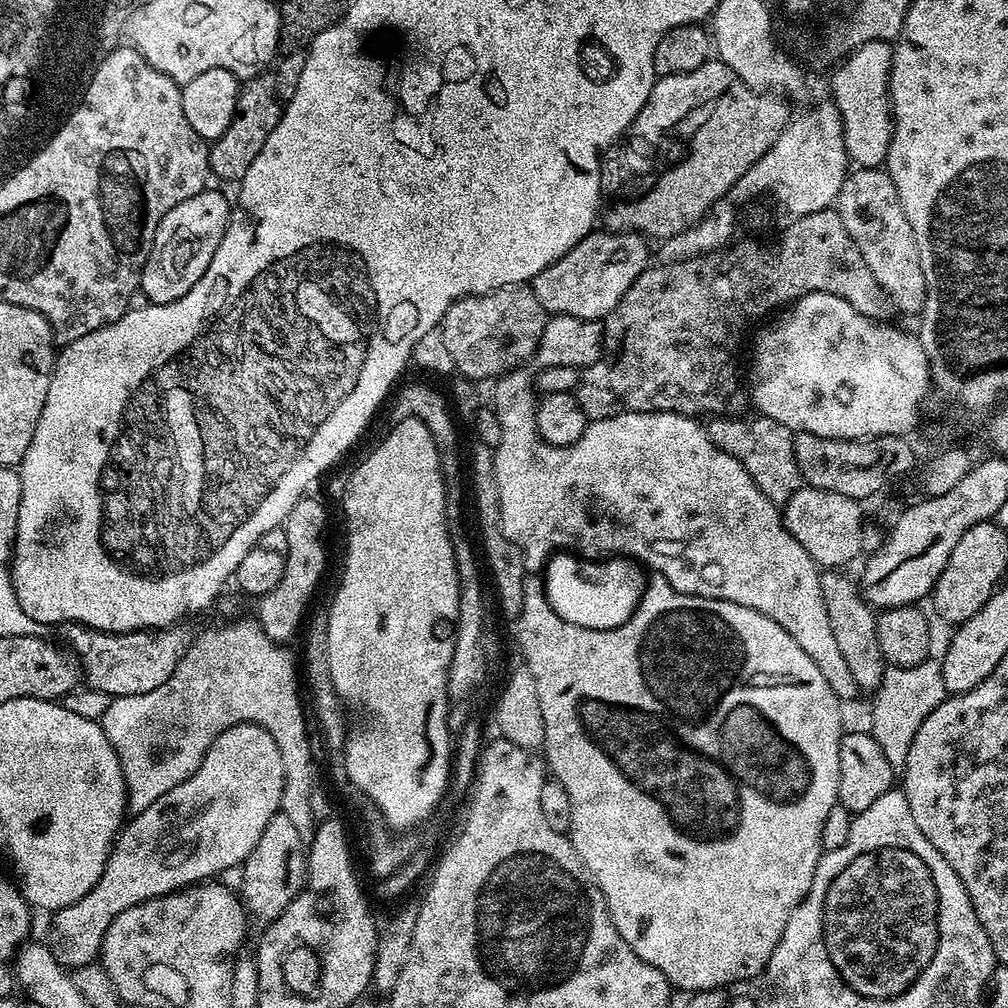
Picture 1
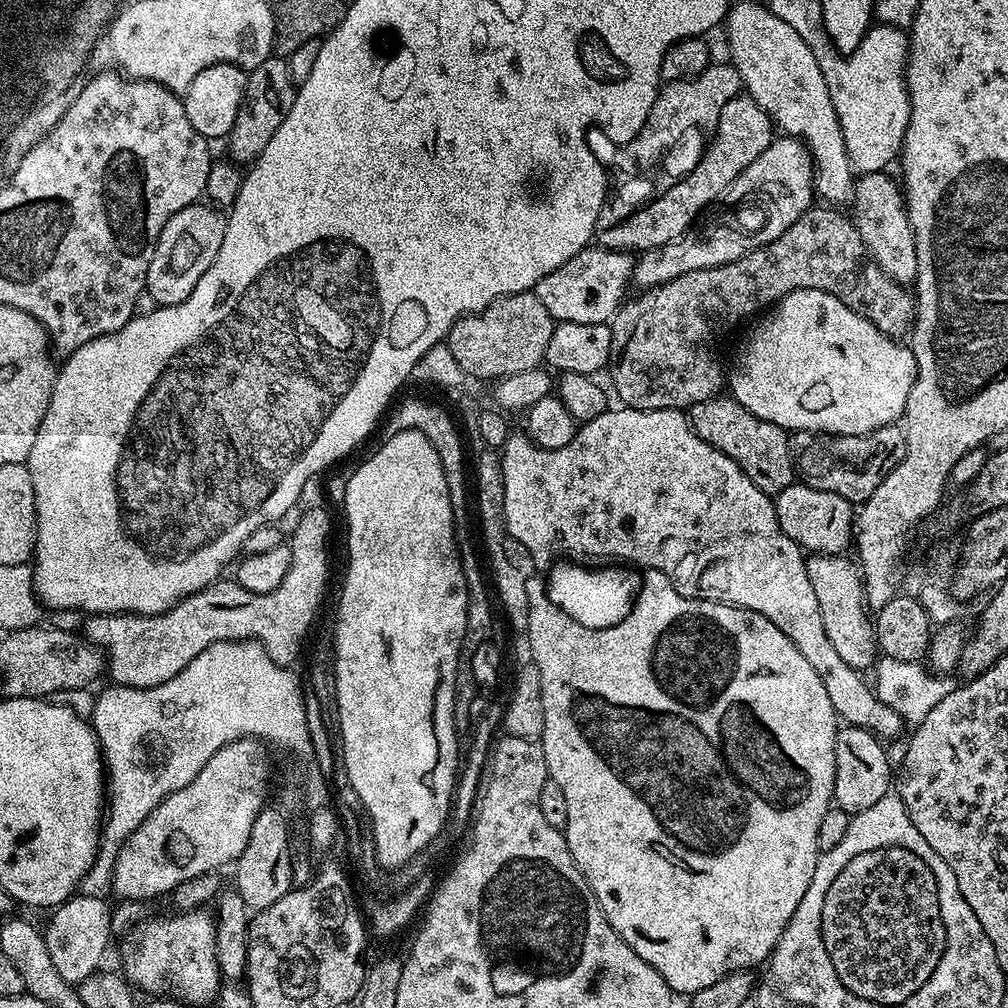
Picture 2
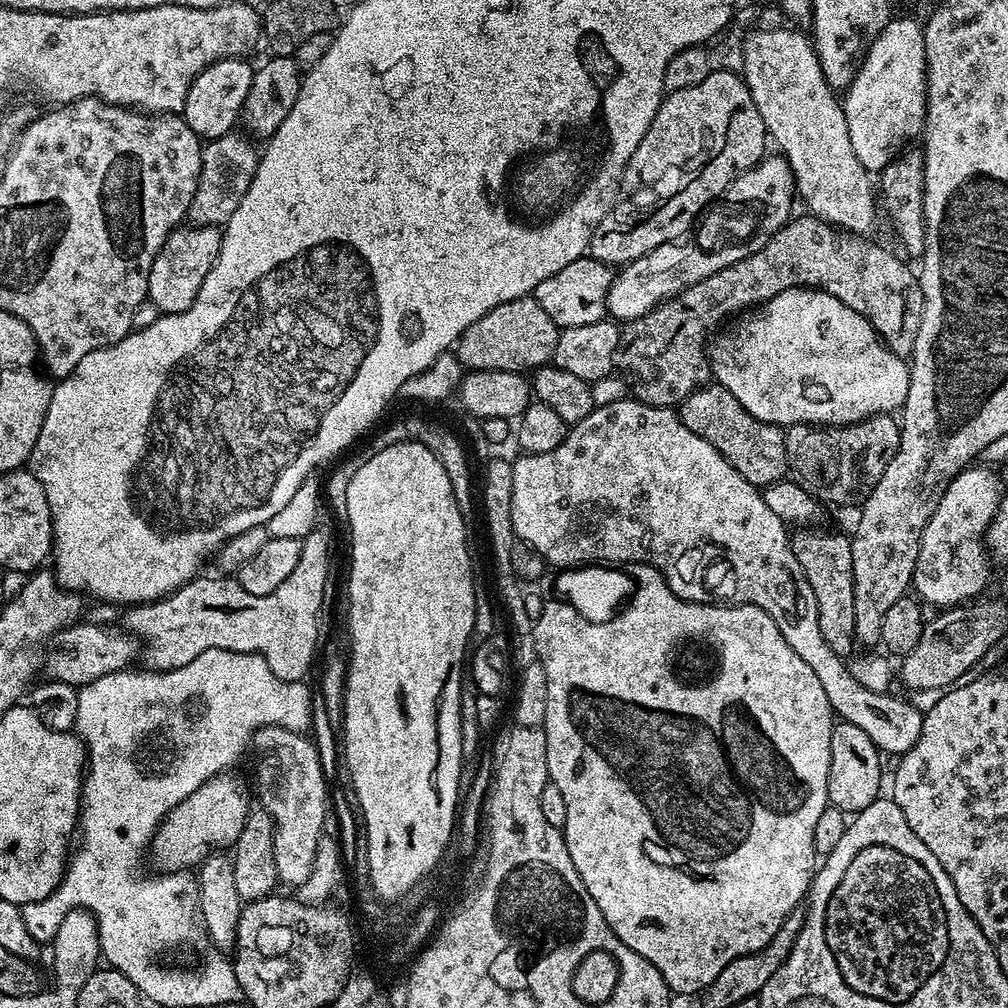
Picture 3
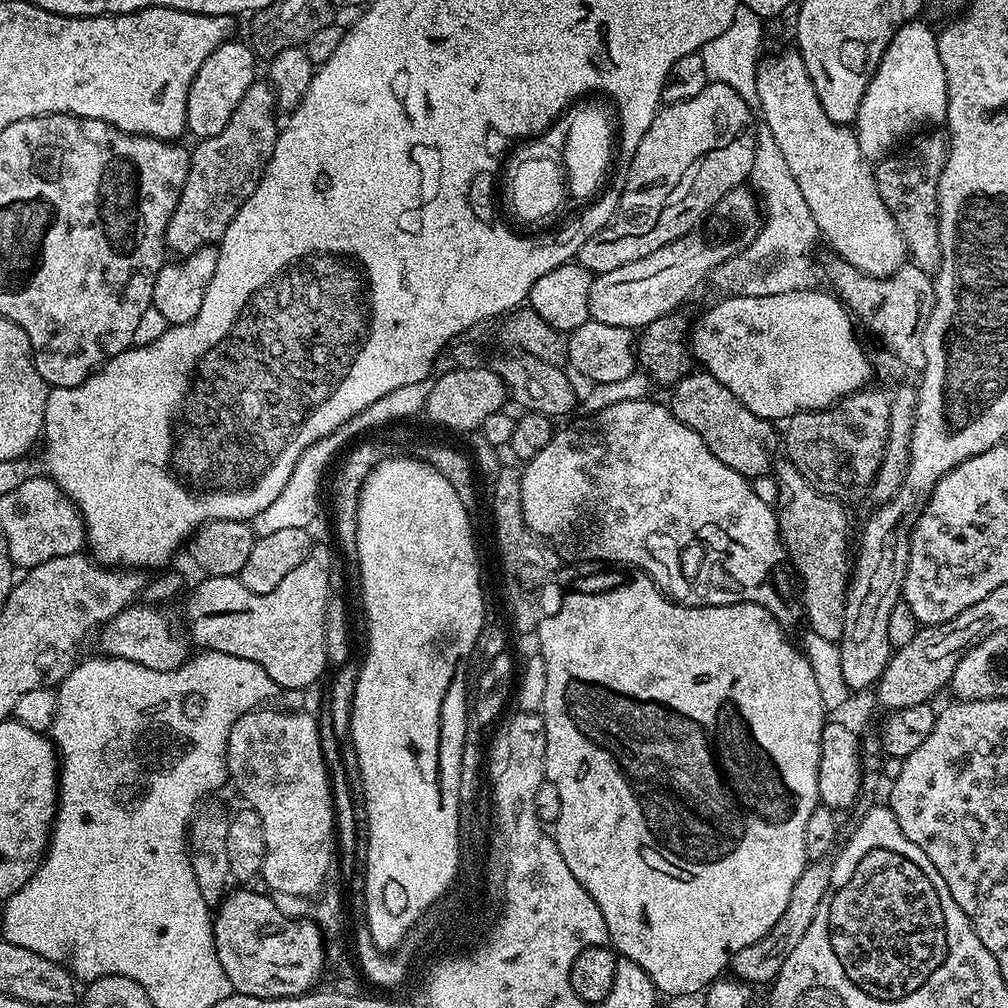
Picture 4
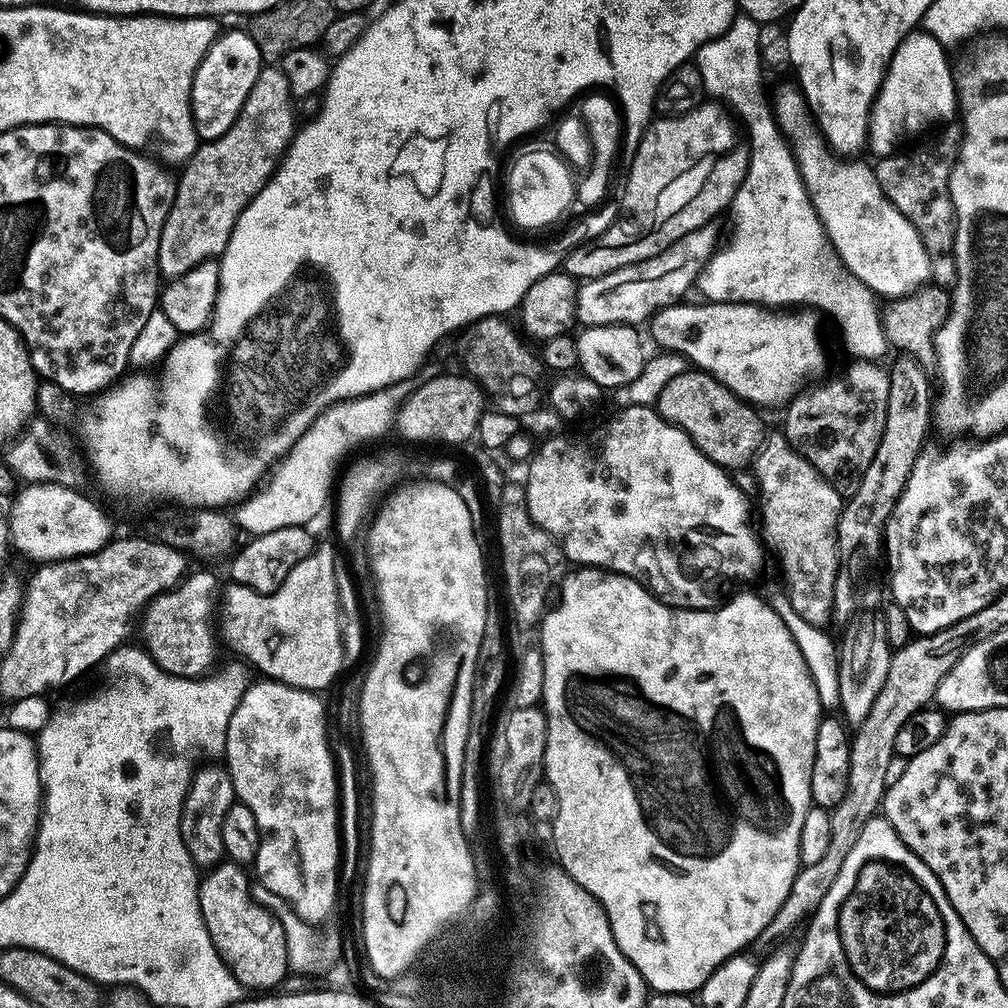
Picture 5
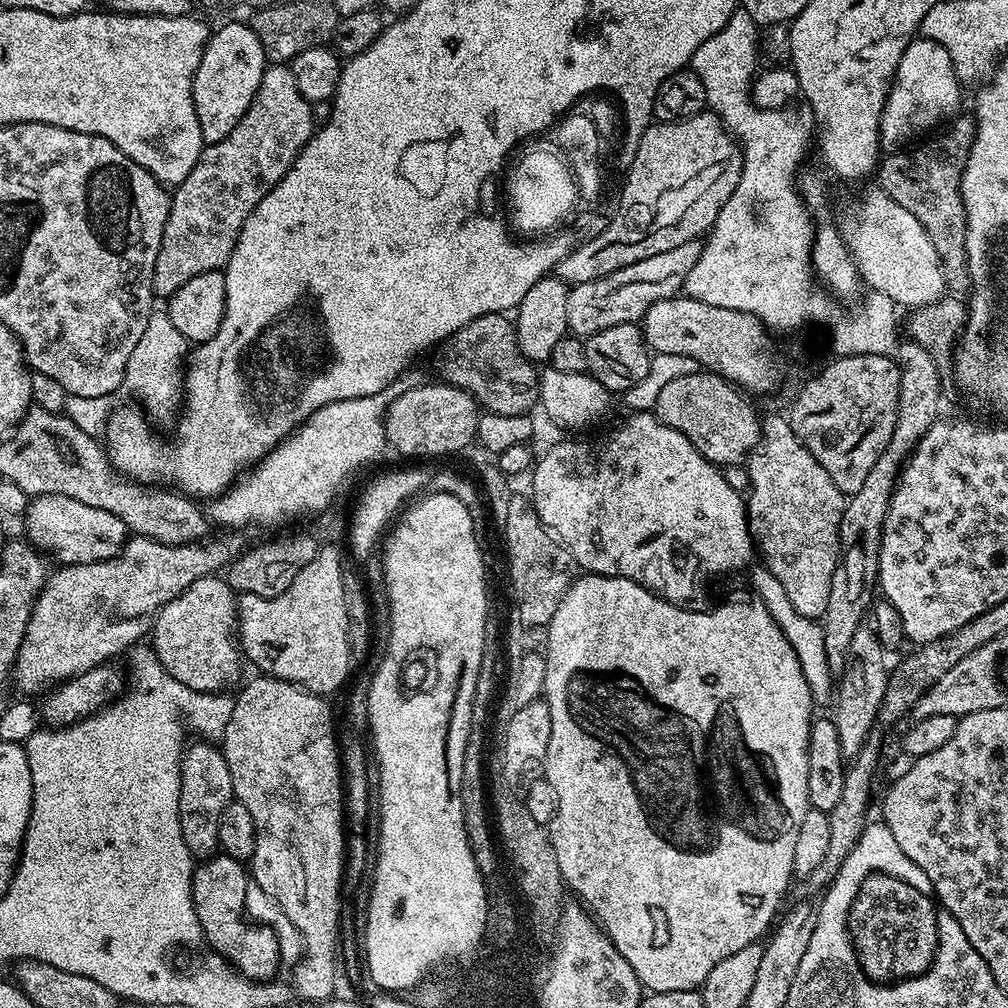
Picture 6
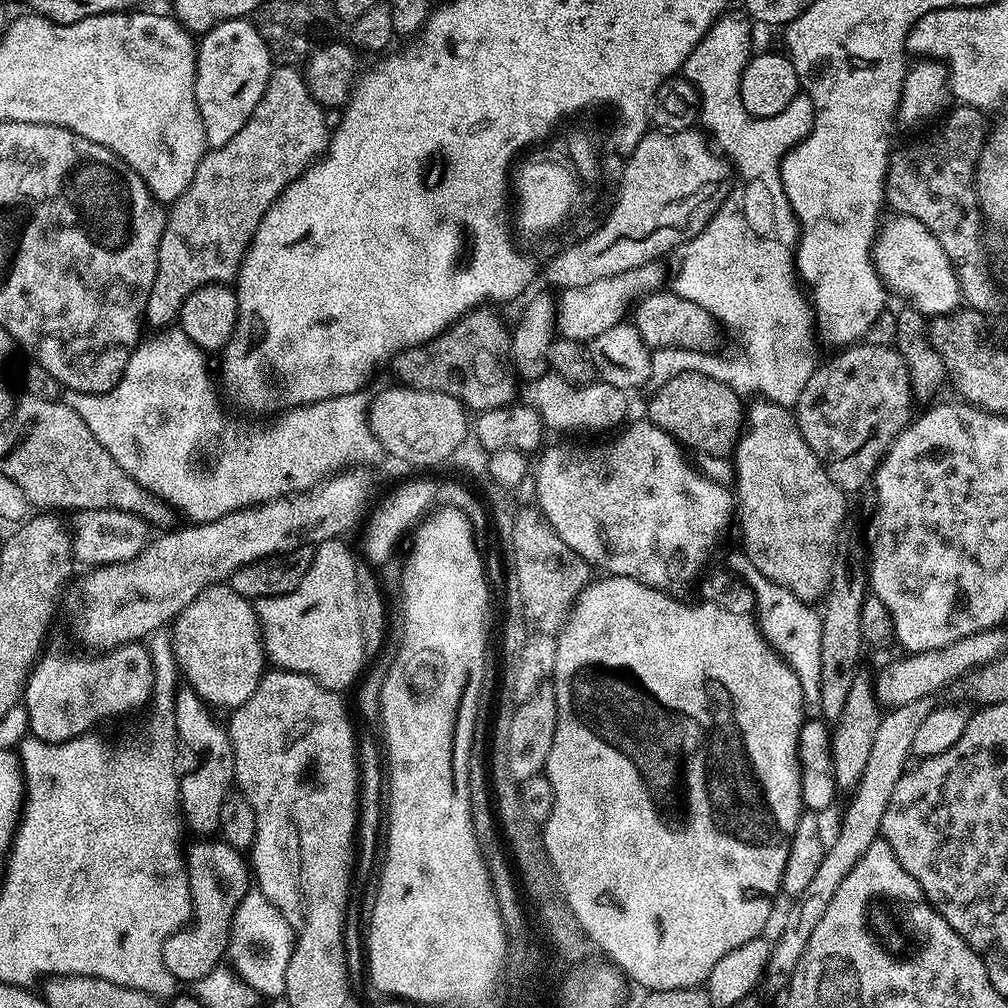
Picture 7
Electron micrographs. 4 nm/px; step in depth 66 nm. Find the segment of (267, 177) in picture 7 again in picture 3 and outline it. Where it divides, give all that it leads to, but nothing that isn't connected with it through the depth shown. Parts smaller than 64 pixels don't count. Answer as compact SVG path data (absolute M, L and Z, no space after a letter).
M233 130L227 132L225 136L219 136L204 144L202 174L198 178L198 190L194 190L194 198L188 207L187 219L193 225L223 226L227 224L230 214L234 214L242 198L246 198L246 190L250 190L250 182L254 182L260 152L247 135L239 136L238 133L239 131Z

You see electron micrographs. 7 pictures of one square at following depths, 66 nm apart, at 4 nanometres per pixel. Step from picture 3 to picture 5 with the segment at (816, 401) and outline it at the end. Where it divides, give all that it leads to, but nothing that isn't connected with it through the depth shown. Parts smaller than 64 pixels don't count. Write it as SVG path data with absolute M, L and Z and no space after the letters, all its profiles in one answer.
M684 303L671 304L652 317L653 342L665 353L692 359L699 371L710 373L749 404L787 405L801 394L807 380L821 379L821 317L815 311L777 310L762 304Z

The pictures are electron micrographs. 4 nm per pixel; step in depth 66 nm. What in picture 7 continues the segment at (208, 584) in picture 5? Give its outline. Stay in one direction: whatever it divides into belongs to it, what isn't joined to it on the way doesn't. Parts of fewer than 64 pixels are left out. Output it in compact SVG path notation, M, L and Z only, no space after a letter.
M227 582L202 590L176 617L170 631L177 669L188 679L187 687L193 688L205 704L216 710L235 710L258 690L266 671L260 620L253 601L242 598Z

